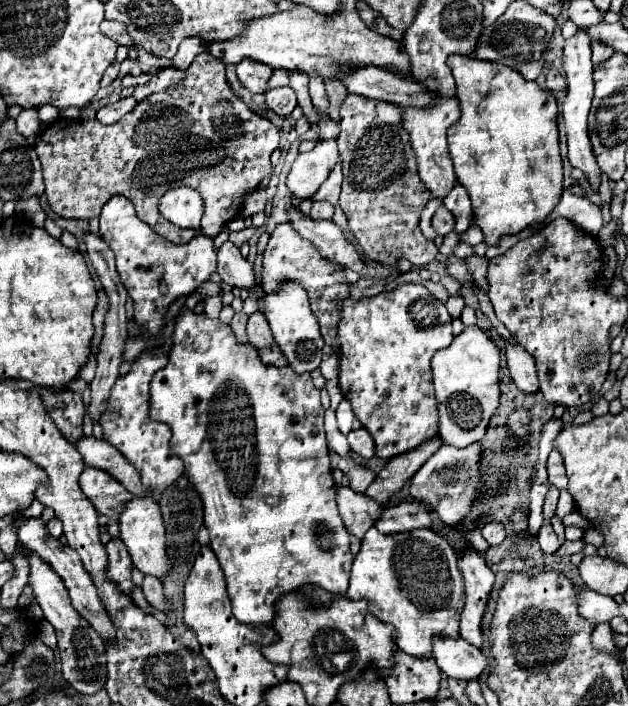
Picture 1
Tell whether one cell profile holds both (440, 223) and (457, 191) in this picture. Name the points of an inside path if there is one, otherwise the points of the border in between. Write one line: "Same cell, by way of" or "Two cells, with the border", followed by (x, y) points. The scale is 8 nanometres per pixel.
Two cells, with the border (443, 205), (448, 210), (450, 210), (450, 212), (454, 215), (454, 218), (456, 219), (454, 231)

